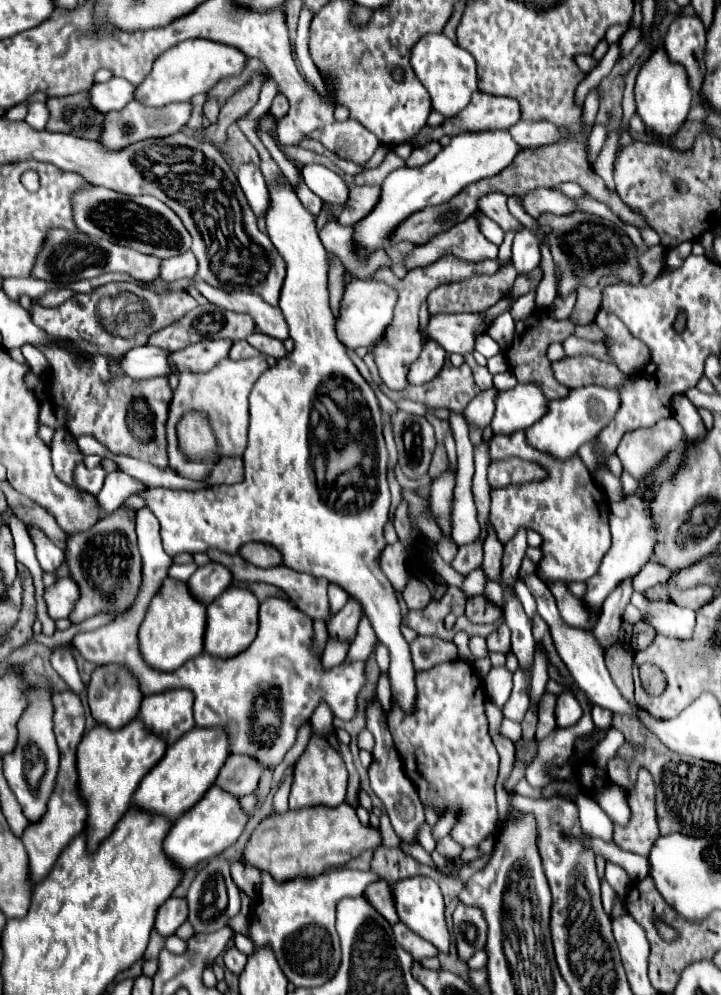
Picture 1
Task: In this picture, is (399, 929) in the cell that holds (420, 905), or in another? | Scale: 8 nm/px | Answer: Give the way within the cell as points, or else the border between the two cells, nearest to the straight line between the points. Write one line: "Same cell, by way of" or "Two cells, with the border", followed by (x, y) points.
Two cells, with the border (399, 921), (406, 924), (412, 932), (433, 944), (439, 953)

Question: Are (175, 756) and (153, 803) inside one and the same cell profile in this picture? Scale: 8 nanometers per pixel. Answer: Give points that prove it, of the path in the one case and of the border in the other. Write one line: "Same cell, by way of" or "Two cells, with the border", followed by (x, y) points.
Same cell, by way of (156, 781), (154, 802)

